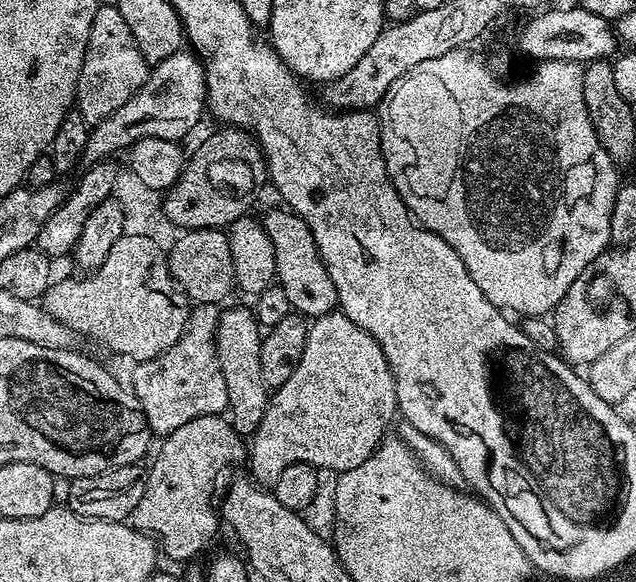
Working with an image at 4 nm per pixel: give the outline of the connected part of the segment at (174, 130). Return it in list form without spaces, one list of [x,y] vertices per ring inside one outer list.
[[[187,49],[173,53],[173,57],[165,57],[165,61],[156,63],[150,68],[145,85],[141,85],[141,89],[137,89],[137,93],[133,97],[129,97],[129,101],[125,101],[125,105],[121,105],[121,109],[117,109],[117,113],[105,117],[105,121],[96,123],[90,128],[81,158],[82,162],[90,165],[110,160],[114,151],[119,151],[122,147],[123,150],[130,148],[132,143],[145,137],[183,141],[183,138],[198,125],[203,111],[205,115],[206,107],[207,74],[203,72],[202,62]]]

